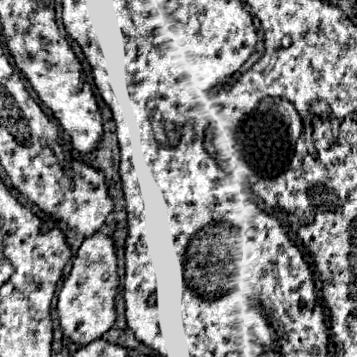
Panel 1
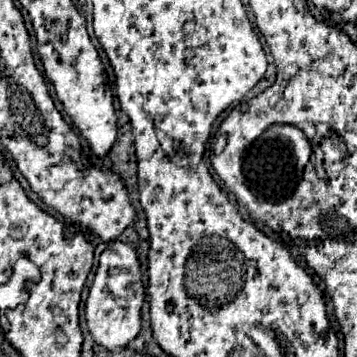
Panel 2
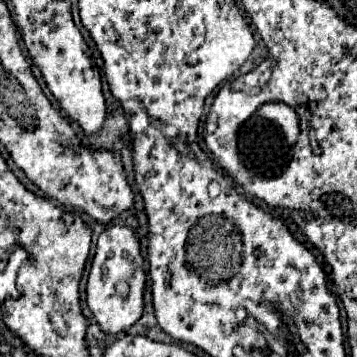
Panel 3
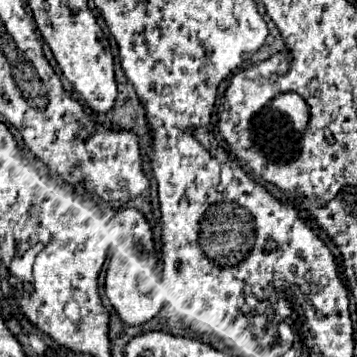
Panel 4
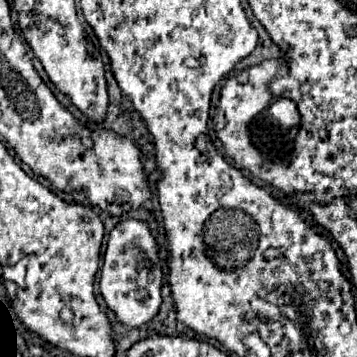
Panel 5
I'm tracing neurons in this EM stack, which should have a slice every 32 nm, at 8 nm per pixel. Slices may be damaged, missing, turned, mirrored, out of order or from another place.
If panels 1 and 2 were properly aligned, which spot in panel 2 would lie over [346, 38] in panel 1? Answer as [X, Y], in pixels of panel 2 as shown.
[354, 67]

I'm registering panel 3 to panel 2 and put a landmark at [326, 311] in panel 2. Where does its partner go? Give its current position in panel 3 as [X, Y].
[325, 287]

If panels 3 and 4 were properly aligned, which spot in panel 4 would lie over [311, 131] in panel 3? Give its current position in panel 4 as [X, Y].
[323, 122]

